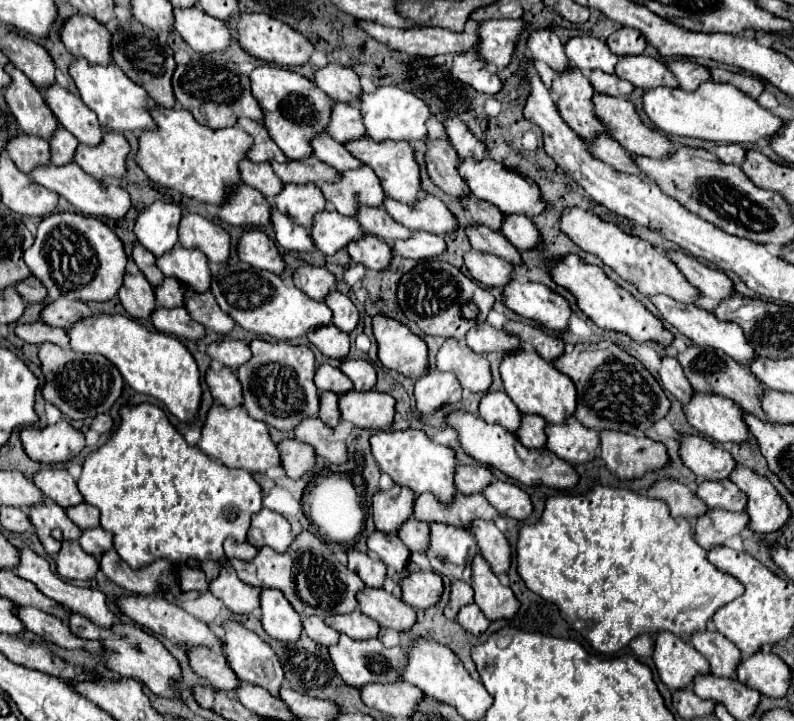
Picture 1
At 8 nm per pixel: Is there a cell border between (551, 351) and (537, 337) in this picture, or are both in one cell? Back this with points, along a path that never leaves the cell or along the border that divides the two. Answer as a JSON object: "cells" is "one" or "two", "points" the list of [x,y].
{"cells":"one","points":[[552,344]]}

